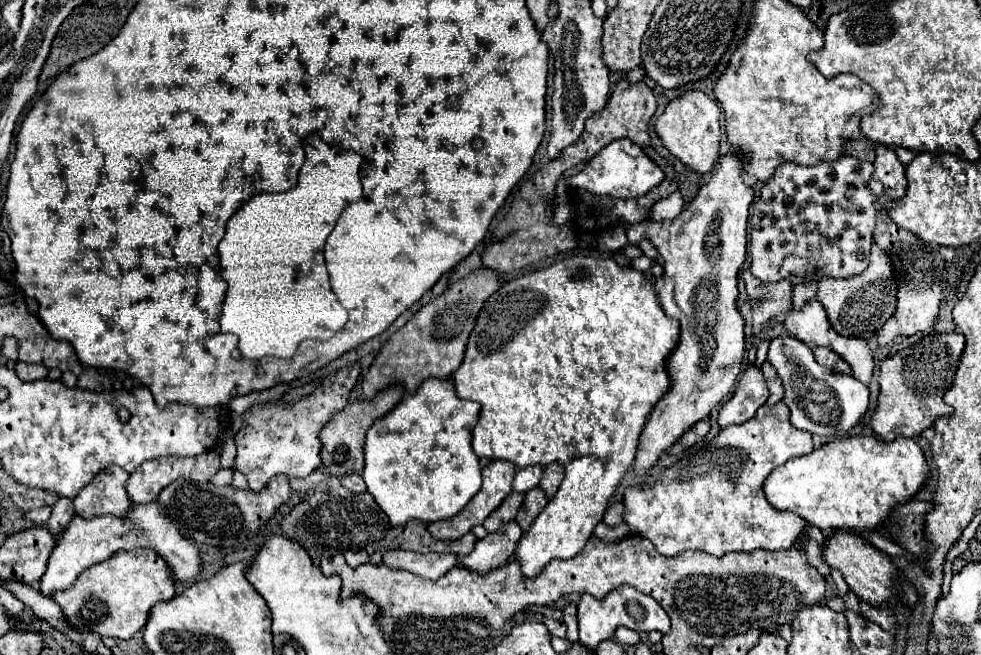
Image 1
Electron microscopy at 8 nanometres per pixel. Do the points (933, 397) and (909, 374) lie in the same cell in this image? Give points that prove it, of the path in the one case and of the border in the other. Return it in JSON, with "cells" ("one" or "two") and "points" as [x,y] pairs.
{"cells":"one","points":[[925,380]]}

